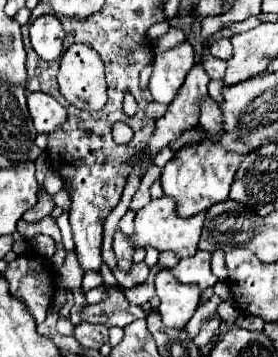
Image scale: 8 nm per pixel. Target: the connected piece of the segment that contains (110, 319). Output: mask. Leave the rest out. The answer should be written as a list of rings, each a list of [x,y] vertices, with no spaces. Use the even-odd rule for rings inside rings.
[[[107,283],[103,285],[107,289],[107,297],[97,305],[87,305],[83,309],[83,321],[103,323],[107,327],[113,327],[113,325],[127,327],[133,319],[147,317],[147,311],[143,311],[141,307],[129,305],[123,293],[117,293],[115,285],[107,285]]]

